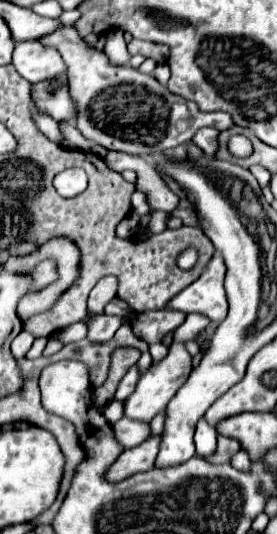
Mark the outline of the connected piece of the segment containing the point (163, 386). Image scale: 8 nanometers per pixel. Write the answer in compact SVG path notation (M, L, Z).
M188 314L186 316L184 324L174 330L174 342L170 346L168 356L164 360L152 364L150 370L144 376L140 376L140 380L136 384L136 390L124 400L124 416L126 418L138 420L138 422L150 422L158 412L162 412L166 408L166 404L170 402L170 398L186 382L186 378L188 378L190 370L192 370L192 356L186 352L184 340L192 340L206 326L208 326L208 318L204 314Z

